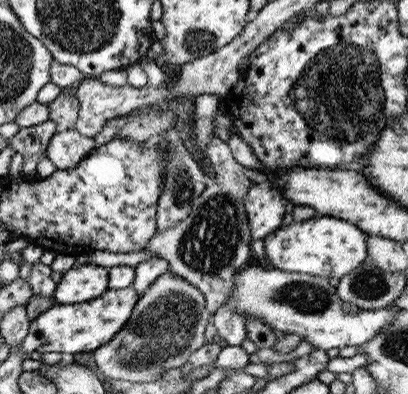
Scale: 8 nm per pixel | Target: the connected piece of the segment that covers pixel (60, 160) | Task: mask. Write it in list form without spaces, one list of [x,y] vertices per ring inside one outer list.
[[[72,129],[55,132],[48,140],[46,158],[55,169],[68,174],[80,160],[84,160],[84,156],[88,156],[88,152],[95,150],[94,145],[93,138],[81,136]]]

